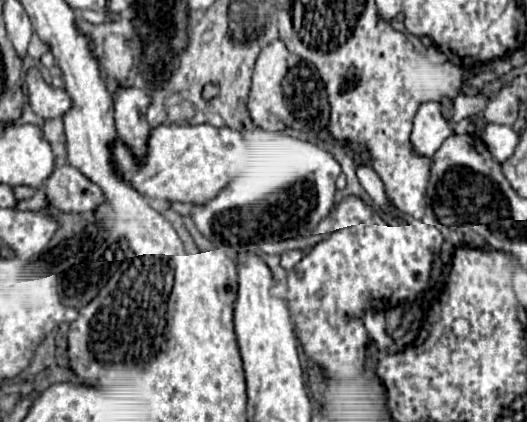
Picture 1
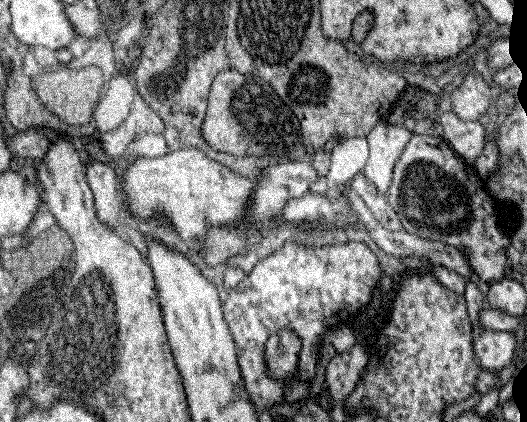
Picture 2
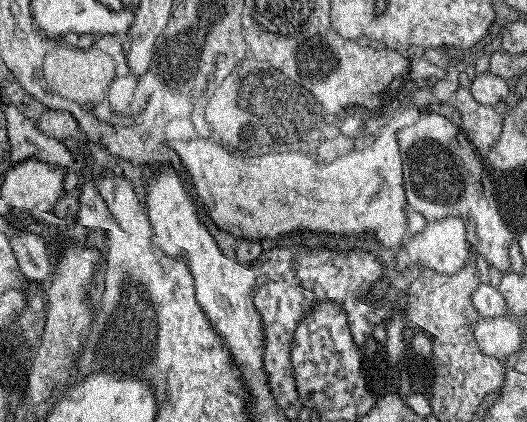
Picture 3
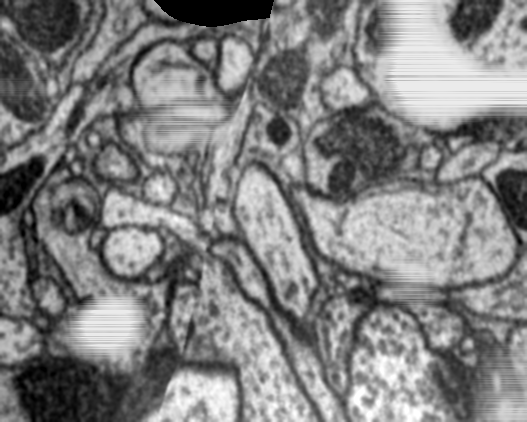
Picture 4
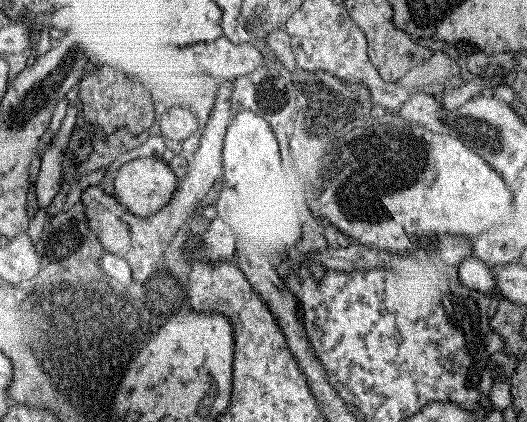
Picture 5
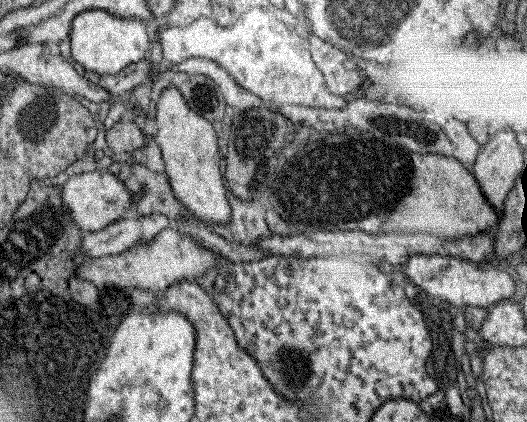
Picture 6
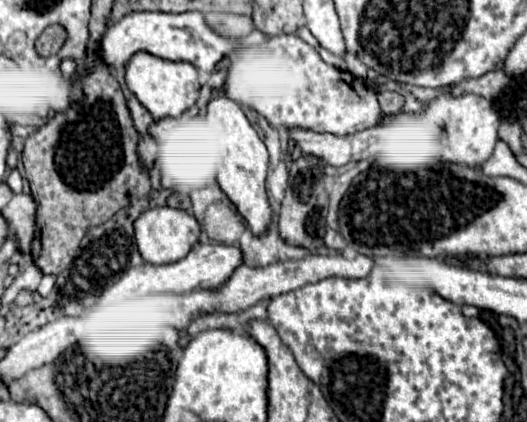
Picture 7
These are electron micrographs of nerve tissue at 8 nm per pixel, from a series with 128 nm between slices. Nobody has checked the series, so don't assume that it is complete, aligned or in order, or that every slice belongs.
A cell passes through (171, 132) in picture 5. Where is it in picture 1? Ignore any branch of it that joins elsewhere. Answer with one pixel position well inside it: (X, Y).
(46, 102)

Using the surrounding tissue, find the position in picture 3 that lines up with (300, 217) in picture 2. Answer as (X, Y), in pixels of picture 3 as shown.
(309, 197)

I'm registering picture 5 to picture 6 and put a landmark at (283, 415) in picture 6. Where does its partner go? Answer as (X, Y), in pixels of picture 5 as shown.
(325, 420)

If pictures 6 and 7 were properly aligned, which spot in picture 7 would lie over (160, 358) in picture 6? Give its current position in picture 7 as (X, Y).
(223, 387)

